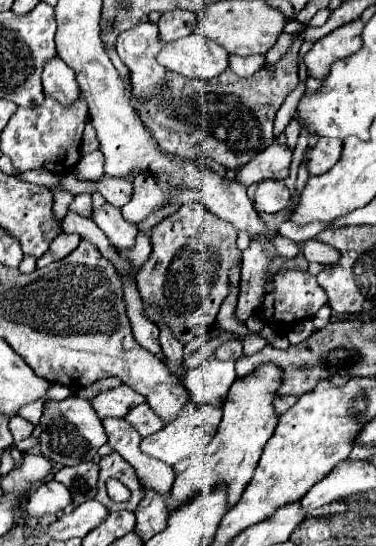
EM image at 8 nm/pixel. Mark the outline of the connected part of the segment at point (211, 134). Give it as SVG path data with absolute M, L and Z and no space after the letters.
M302 41L294 43L276 65L262 67L250 77L238 77L234 71L226 69L210 81L198 81L168 71L168 93L164 97L154 97L148 103L134 99L134 107L162 151L176 153L180 157L194 157L200 155L200 143L196 141L202 141L204 155L210 155L216 163L236 171L258 155L258 151L264 151L270 143L274 143L272 125L276 111L288 93L298 85L300 45Z

